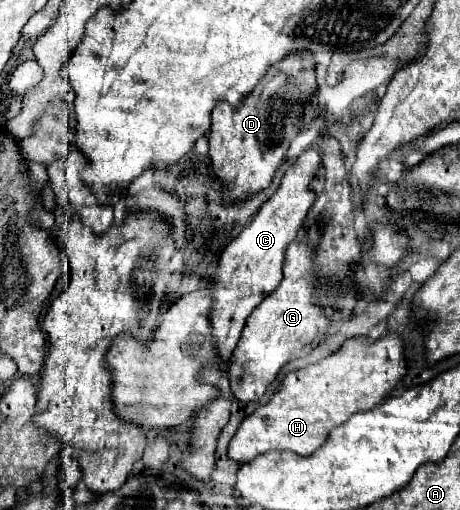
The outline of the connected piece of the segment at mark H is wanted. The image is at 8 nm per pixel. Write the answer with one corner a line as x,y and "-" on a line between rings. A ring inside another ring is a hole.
394,332
378,340
358,336
346,340
320,362
288,372
280,390
270,396
268,404
242,420
238,432
230,440
228,456
244,464
270,450
292,450
302,456
312,454
328,440
330,430
342,426
352,412
378,406
404,382
408,374
404,350
406,342

